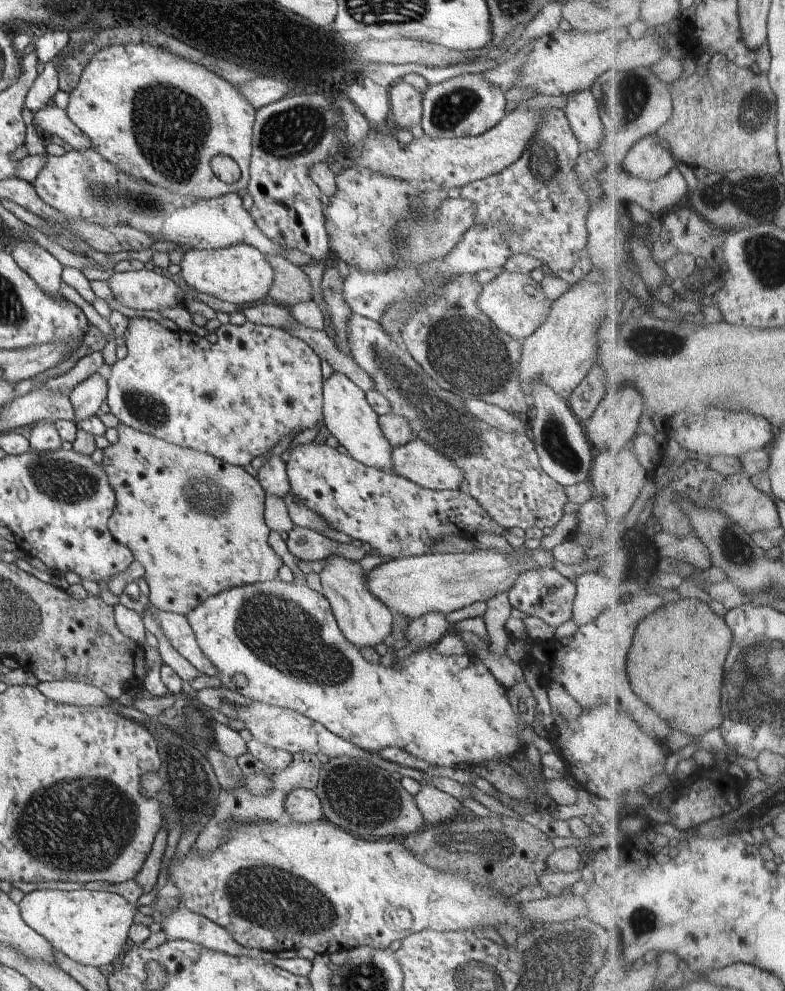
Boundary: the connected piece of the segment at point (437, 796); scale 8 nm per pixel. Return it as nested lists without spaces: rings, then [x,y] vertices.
[[[431,782],[421,784],[420,792],[414,797],[427,826],[443,823],[447,818],[460,815],[462,802],[435,788]]]

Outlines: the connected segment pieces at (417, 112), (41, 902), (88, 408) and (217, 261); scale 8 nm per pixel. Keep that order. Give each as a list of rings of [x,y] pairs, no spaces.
[[[403,79],[389,88],[392,118],[398,128],[407,128],[421,122],[423,94]]]
[[[33,890],[18,903],[22,920],[64,956],[86,966],[117,964],[136,916],[135,901],[110,891]]]
[[[101,371],[76,385],[69,395],[73,406],[73,416],[76,416],[74,421],[82,422],[82,420],[96,415],[106,400],[107,392],[107,374],[101,373]]]
[[[238,243],[222,249],[187,248],[179,266],[180,275],[192,289],[210,294],[218,301],[238,304],[242,307],[267,299],[268,290],[274,284],[274,270],[264,253],[246,243]]]

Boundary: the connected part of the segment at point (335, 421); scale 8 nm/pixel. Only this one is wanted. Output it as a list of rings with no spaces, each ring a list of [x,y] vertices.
[[[332,372],[322,380],[323,388],[323,424],[339,444],[348,450],[348,454],[363,465],[391,472],[392,444],[384,438],[378,426],[378,414],[366,399],[366,393],[354,384],[346,374]]]

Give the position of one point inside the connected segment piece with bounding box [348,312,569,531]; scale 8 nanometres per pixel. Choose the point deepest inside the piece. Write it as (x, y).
(502, 471)

